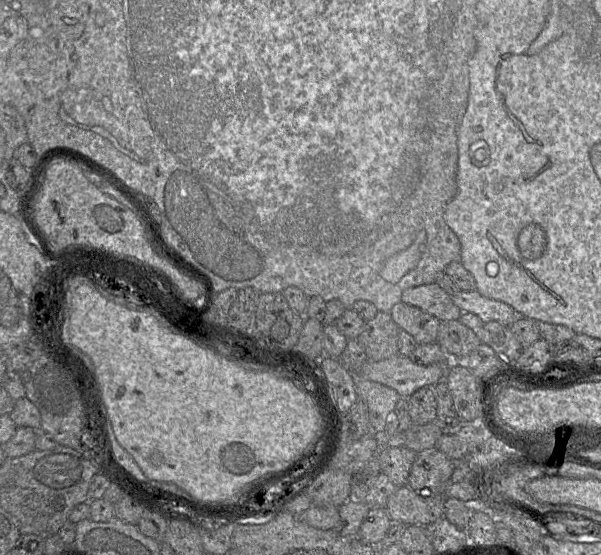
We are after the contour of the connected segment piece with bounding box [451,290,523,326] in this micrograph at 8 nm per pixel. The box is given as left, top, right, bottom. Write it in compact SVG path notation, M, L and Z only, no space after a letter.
M477 290L461 291L451 297L462 312L473 313L483 321L496 321L510 326L523 317L508 304L487 298Z

